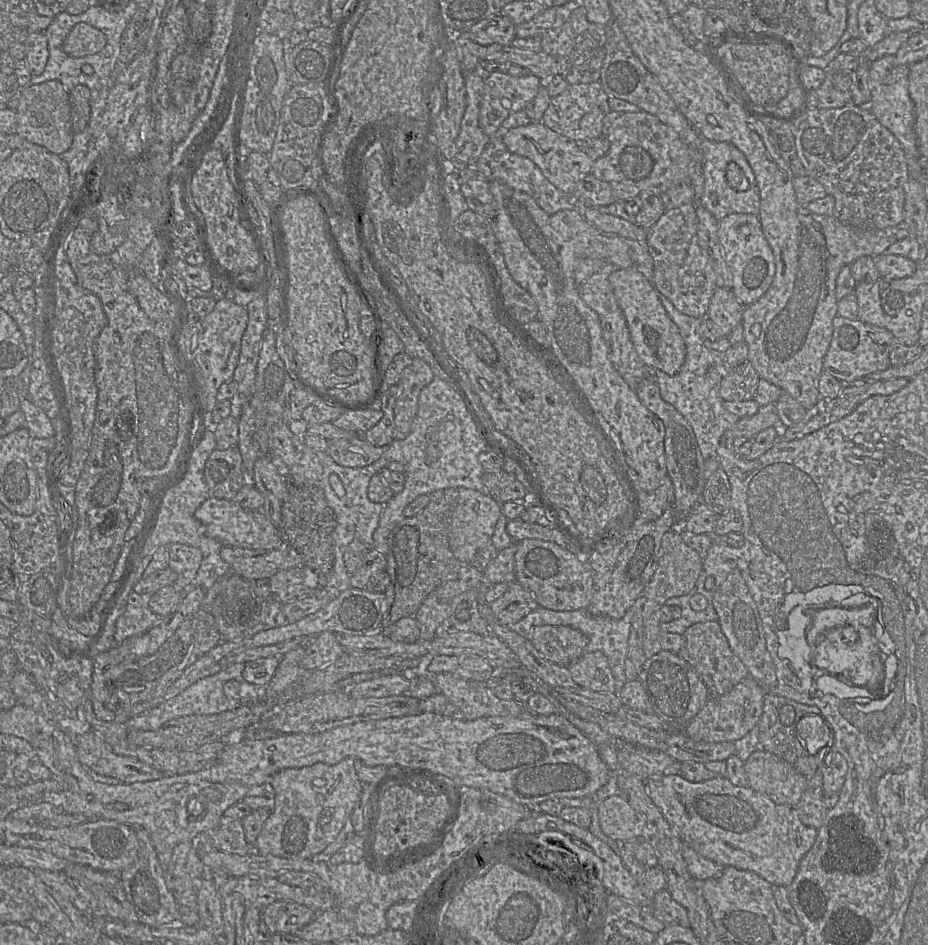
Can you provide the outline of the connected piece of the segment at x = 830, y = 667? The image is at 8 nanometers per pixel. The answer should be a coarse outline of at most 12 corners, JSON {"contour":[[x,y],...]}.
{"contour":[[817,609],[807,639],[820,635],[814,666],[878,691],[884,654],[879,610]]}

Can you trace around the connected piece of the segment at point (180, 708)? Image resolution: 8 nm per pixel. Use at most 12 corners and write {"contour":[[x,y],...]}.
{"contour":[[233,663],[177,696],[125,722],[129,730],[155,731],[189,715],[237,709],[223,686],[242,683],[246,663]]}

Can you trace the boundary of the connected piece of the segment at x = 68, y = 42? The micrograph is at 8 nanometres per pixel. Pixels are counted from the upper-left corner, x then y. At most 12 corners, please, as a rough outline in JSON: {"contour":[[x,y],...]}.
{"contour":[[84,22],[66,36],[62,49],[71,57],[100,52],[106,35]]}

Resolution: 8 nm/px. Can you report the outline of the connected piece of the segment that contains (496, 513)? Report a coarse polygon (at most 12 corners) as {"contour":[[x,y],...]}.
{"contour":[[459,488],[449,545],[470,564],[487,543],[502,504]]}

